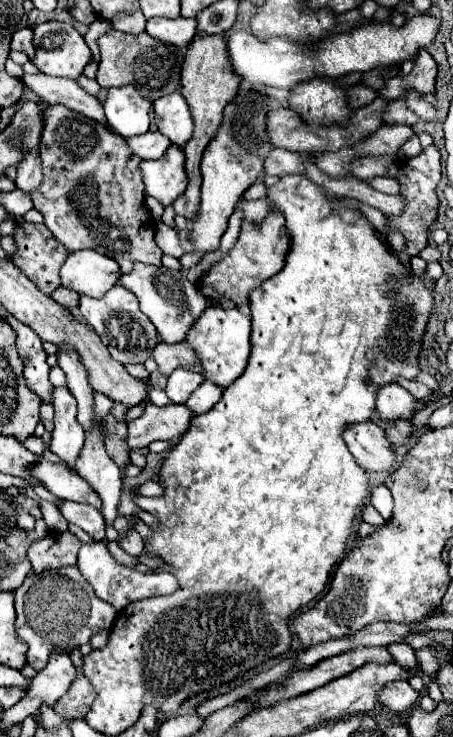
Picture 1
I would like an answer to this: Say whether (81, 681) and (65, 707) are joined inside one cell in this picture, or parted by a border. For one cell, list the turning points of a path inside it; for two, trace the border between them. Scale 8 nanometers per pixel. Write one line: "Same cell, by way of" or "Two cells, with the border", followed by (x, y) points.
Same cell, by way of (75, 703)

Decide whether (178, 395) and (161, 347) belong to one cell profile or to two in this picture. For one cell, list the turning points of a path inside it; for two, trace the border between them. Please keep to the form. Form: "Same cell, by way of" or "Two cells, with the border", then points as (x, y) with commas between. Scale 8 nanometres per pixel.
Two cells, with the border (168, 377), (170, 374), (172, 374), (172, 372), (174, 372), (174, 370), (177, 369), (191, 370), (194, 372), (199, 372), (201, 375), (203, 375)

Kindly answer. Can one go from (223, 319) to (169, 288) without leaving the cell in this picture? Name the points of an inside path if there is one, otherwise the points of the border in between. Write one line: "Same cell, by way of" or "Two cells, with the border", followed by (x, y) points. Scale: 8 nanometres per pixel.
Two cells, with the border (186, 341), (193, 323), (200, 319), (200, 316), (210, 305)

